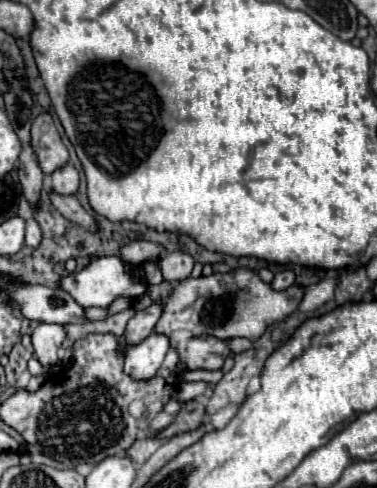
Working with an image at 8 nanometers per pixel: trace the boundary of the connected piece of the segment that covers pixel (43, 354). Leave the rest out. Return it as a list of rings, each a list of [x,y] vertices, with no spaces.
[[[40,323],[32,333],[32,345],[34,355],[44,365],[58,363],[58,349],[62,347],[62,341],[66,339],[66,327],[56,323]]]

